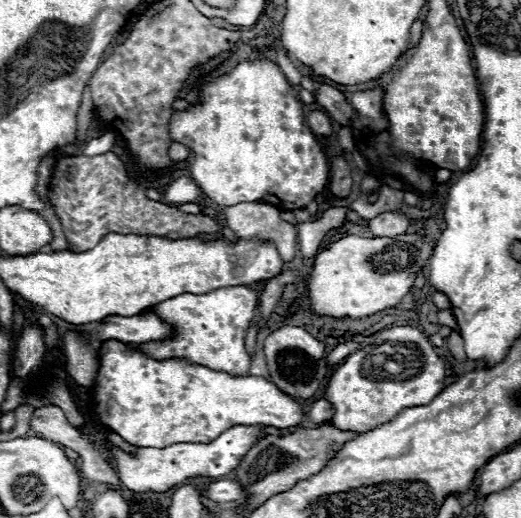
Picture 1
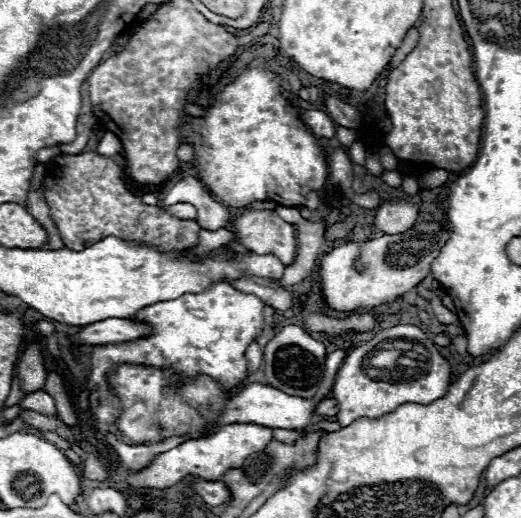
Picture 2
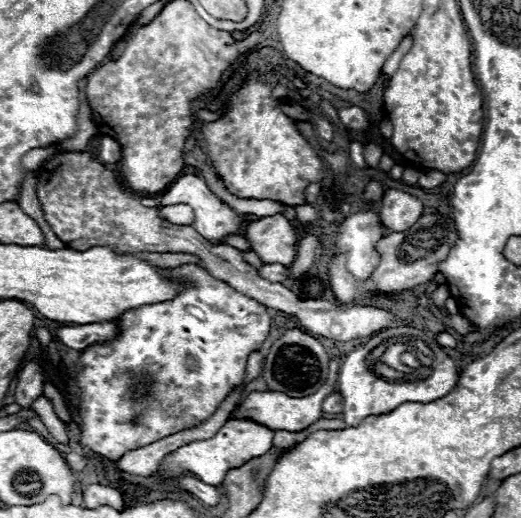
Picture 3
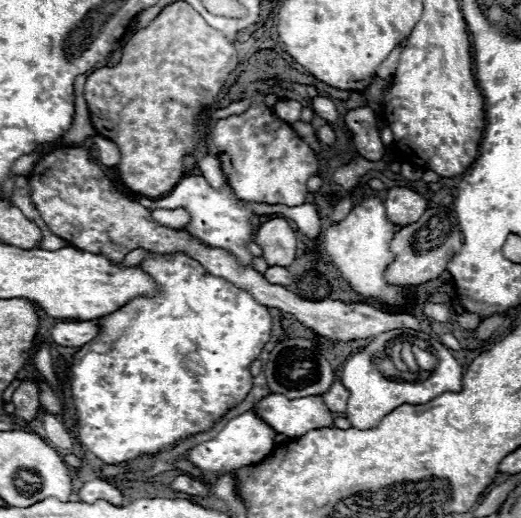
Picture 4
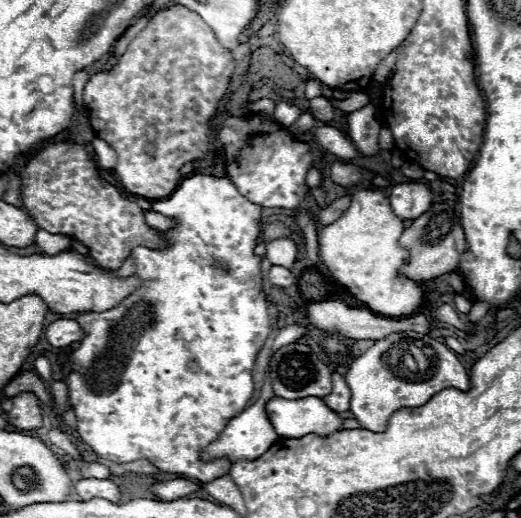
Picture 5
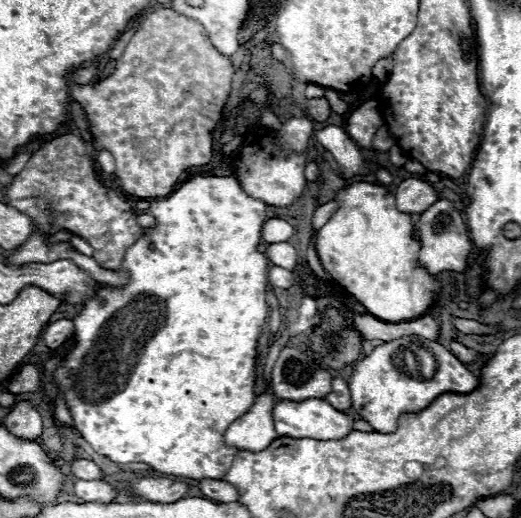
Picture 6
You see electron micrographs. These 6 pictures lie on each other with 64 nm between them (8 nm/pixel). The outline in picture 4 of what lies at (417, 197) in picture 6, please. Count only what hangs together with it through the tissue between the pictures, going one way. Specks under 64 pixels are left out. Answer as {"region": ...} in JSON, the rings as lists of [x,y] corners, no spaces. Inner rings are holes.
{"region":[[[390,188],[384,198],[386,218],[400,228],[416,222],[424,214],[426,206],[428,202],[410,188]]]}

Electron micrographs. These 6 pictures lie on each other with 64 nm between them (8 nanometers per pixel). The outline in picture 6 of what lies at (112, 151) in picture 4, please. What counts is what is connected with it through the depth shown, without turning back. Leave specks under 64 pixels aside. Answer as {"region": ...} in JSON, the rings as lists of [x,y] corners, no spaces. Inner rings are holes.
{"region":[[[100,150],[98,156],[96,156],[96,162],[100,164],[100,168],[106,172],[106,174],[112,174],[116,168],[114,168],[114,158],[108,150]]]}

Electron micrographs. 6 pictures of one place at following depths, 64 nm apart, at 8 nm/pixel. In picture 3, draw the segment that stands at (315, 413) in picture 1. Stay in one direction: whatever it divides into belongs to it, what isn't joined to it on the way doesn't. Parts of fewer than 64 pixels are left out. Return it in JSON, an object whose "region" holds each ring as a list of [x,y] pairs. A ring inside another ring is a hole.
{"region":[[[334,392],[334,394],[330,394],[328,398],[324,398],[322,410],[324,410],[326,414],[340,414],[340,412],[342,412],[342,396],[340,396],[338,392]]]}

